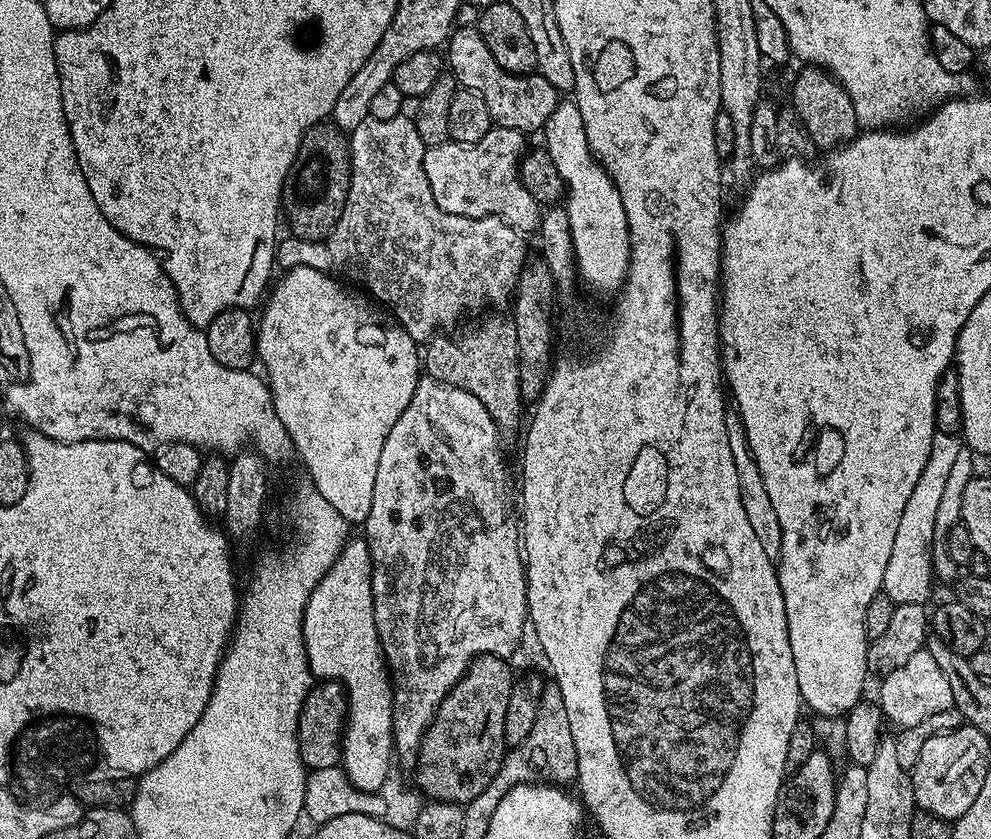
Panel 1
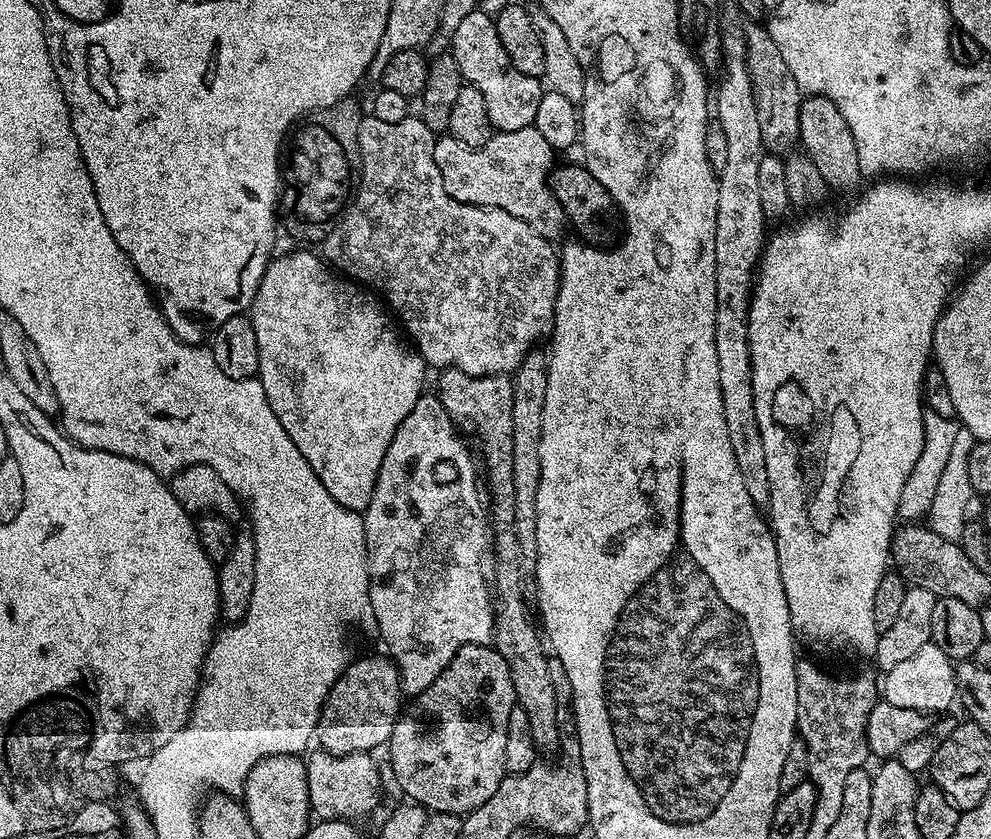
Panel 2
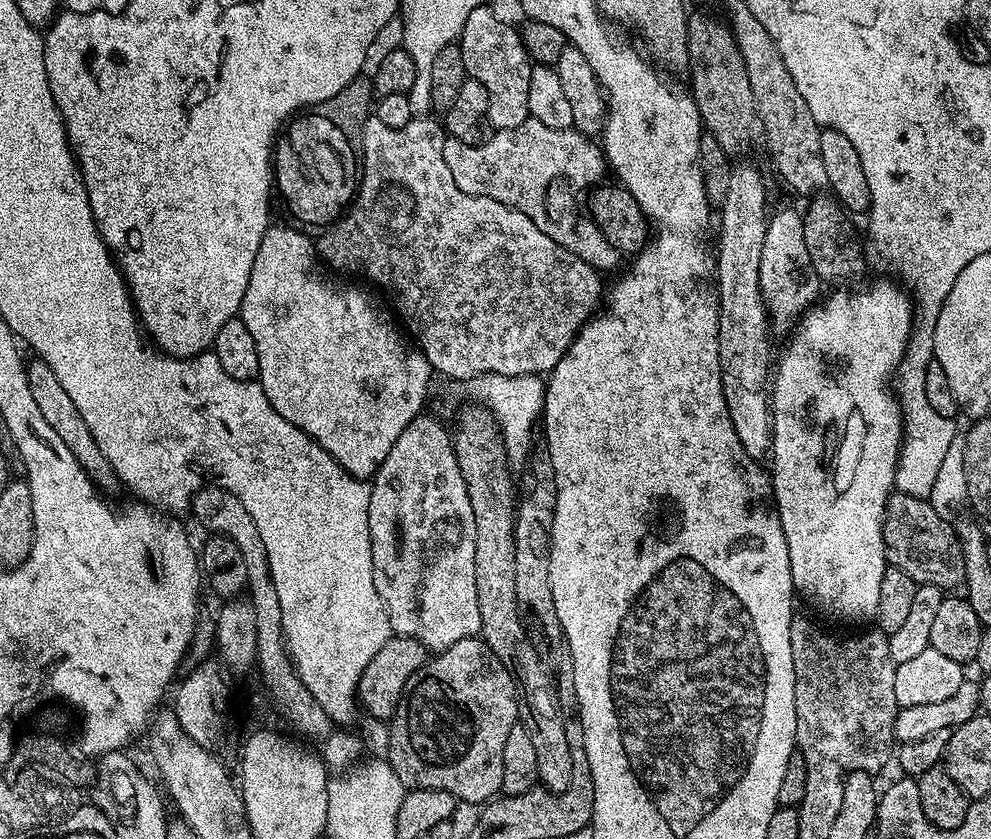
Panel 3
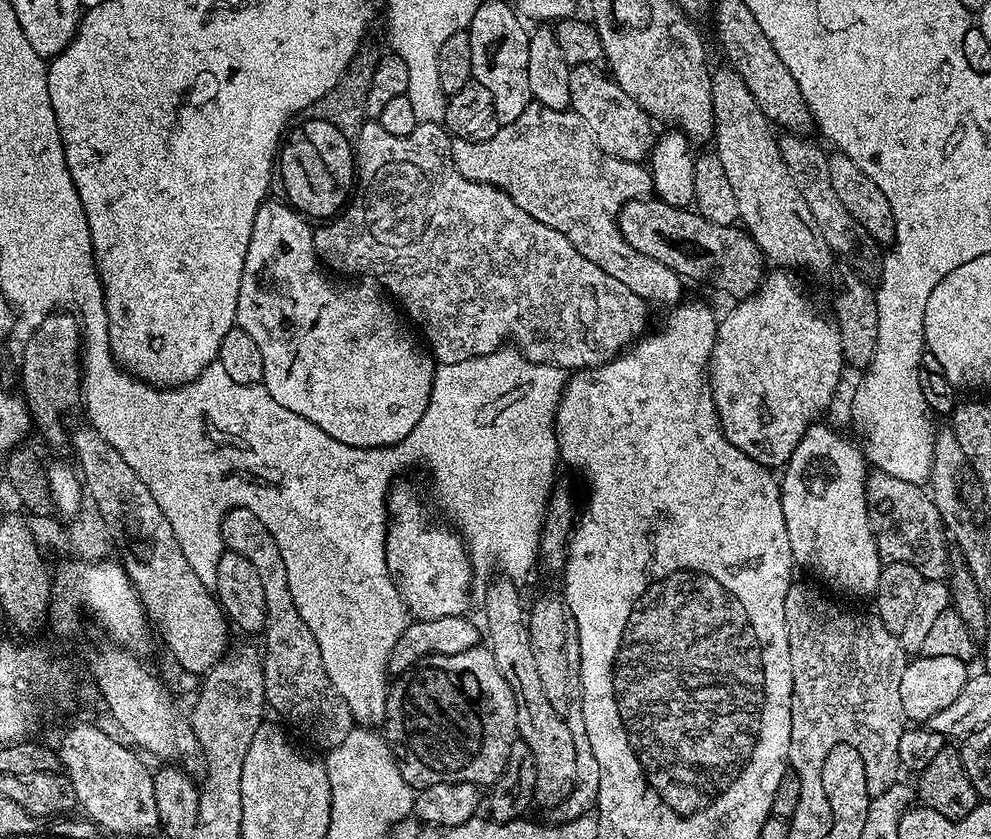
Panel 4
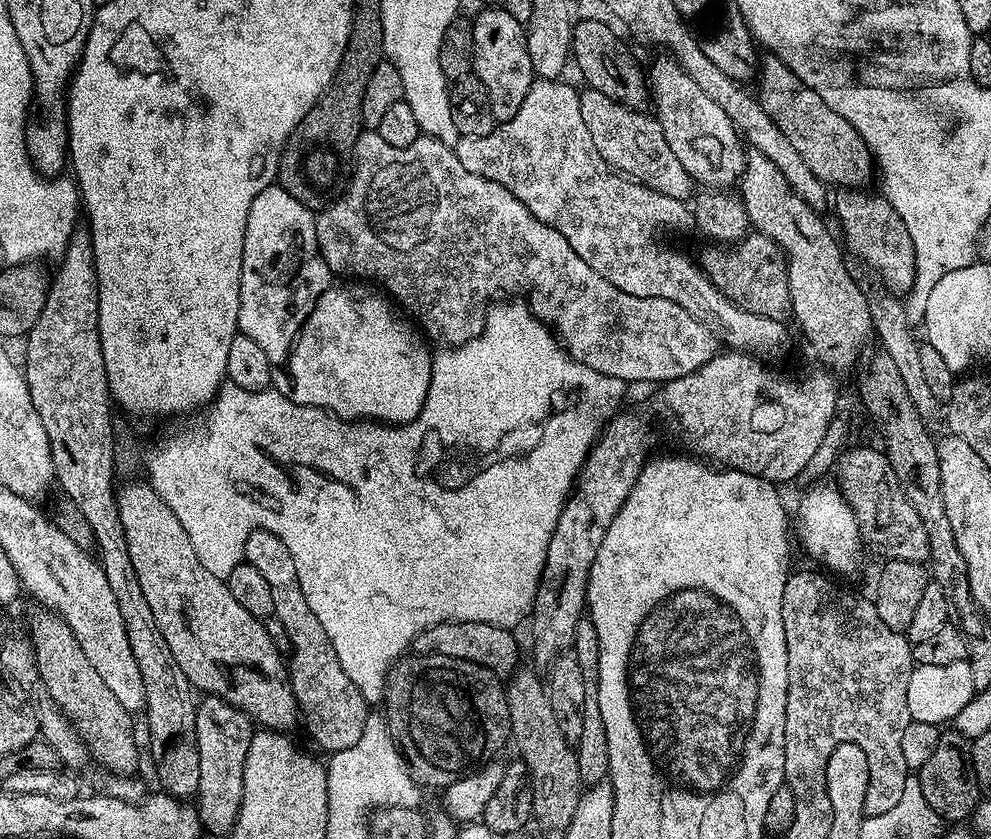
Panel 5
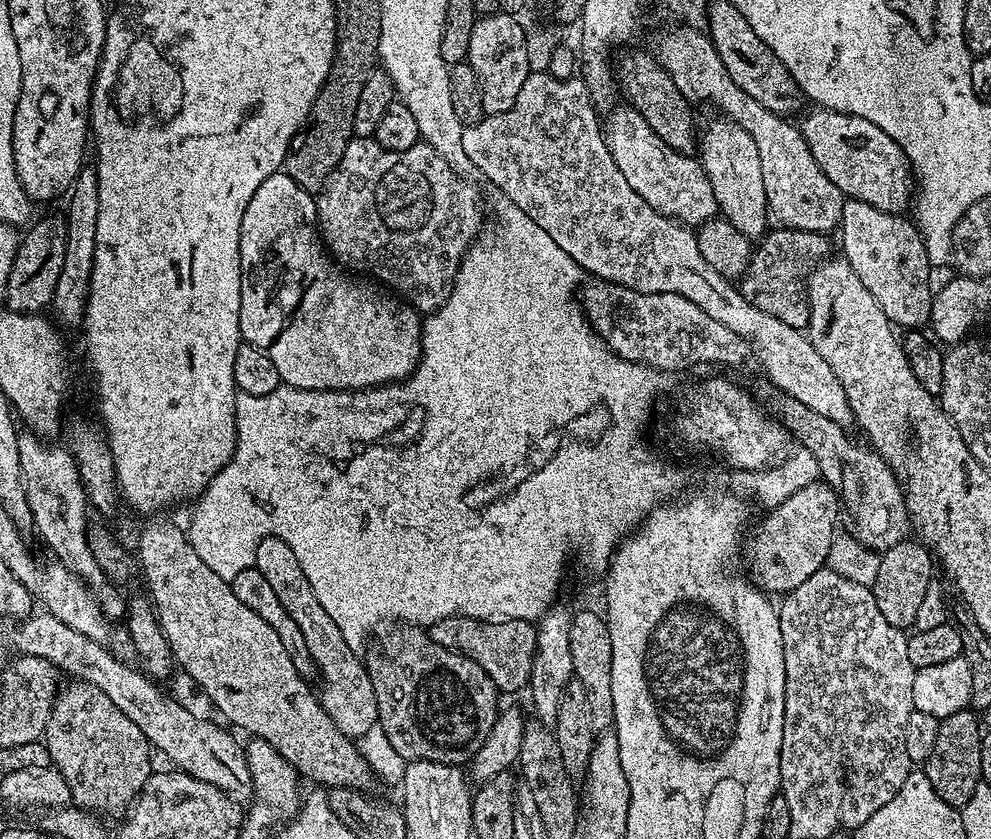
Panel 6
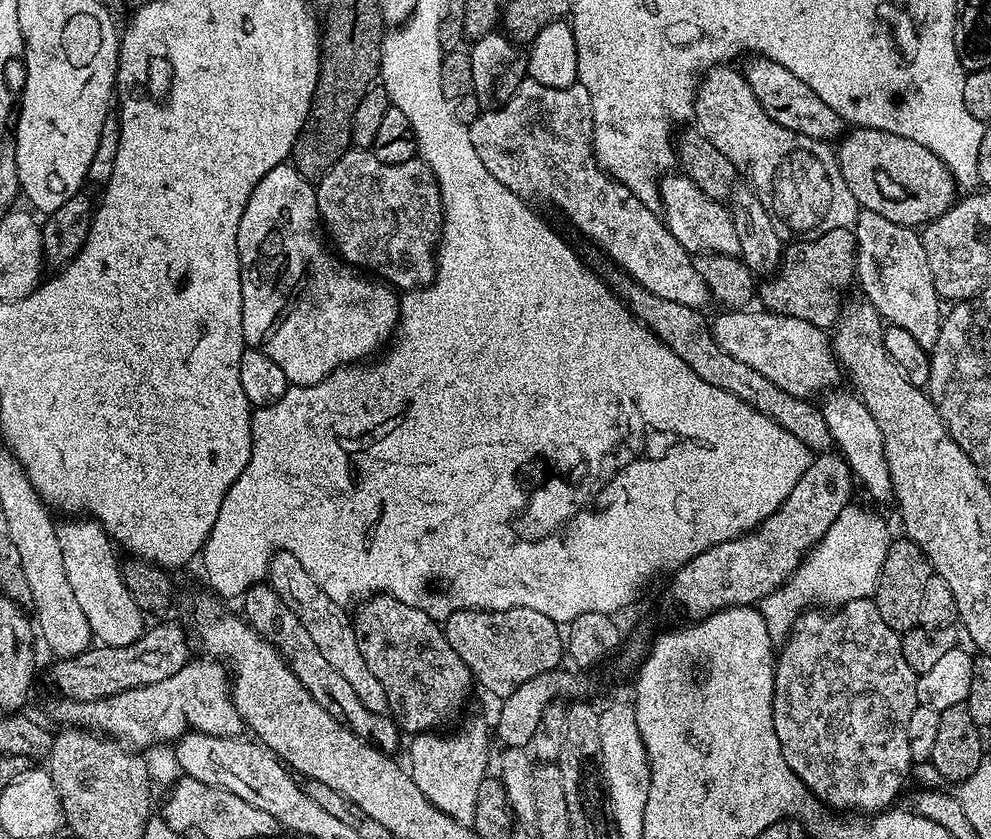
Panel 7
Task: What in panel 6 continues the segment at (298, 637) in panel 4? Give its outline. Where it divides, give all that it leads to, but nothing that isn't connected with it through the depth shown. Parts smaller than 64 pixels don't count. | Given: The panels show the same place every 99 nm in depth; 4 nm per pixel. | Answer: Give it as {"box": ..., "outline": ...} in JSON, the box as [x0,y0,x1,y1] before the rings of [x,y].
{"box":[255,536,379,738],"outline":[[[277,536],[262,538],[256,551],[255,568],[260,571],[262,578],[270,582],[274,594],[282,606],[286,606],[286,614],[294,618],[298,630],[302,630],[302,639],[306,641],[306,650],[316,663],[316,671],[321,682],[318,684],[320,705],[330,714],[334,726],[342,730],[342,734],[359,738],[366,734],[379,721],[378,698],[374,694],[374,682],[370,682],[370,674],[365,661],[357,652],[346,646],[346,638],[342,638],[342,630],[334,626],[334,618],[326,614],[322,602],[314,595],[314,586],[310,586],[310,578],[306,578],[306,570],[298,562],[294,550],[282,542]]]}

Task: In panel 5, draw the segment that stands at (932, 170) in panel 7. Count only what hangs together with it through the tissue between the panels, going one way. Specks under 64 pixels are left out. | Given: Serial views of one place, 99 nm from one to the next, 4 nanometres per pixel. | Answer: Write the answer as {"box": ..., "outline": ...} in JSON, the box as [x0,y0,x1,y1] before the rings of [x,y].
{"box":[758,54,874,189],"outline":[[[768,54],[759,61],[758,80],[760,76],[760,92],[758,99],[762,110],[774,118],[774,126],[786,134],[790,141],[790,146],[798,150],[802,162],[810,166],[810,170],[815,174],[825,186],[833,186],[837,189],[842,188],[864,188],[867,180],[874,176],[874,157],[871,150],[866,146],[862,134],[854,130],[846,118],[830,106],[814,90],[805,88],[800,83],[798,74],[786,66],[776,56]]]}

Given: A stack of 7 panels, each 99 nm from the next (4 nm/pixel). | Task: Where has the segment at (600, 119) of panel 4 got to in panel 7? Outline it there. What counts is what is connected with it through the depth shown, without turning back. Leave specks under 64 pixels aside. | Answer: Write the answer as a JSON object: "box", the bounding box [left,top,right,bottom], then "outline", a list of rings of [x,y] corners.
{"box":[658,176,740,256],"outline":[[[667,176],[658,184],[658,204],[664,207],[662,219],[665,226],[670,234],[674,234],[674,238],[678,238],[680,245],[693,254],[717,252],[727,256],[740,256],[738,230],[734,230],[729,205],[710,198],[689,176]]]}

